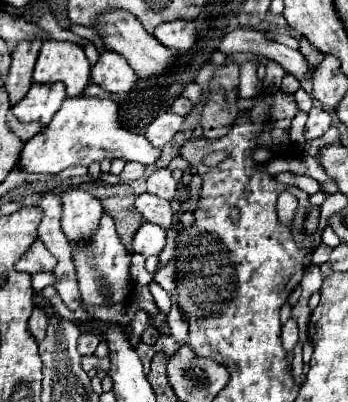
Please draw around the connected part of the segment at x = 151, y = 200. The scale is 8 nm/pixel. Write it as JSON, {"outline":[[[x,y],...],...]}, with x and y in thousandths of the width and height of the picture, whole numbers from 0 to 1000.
{"outline":[[[402,483],[391,493],[391,517],[414,537],[420,552],[454,557],[466,567],[489,567],[500,532],[494,532],[494,512],[483,507],[483,498],[460,498],[437,483]]]}

